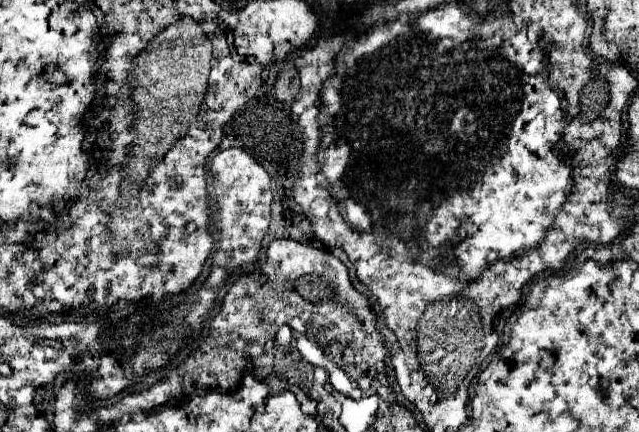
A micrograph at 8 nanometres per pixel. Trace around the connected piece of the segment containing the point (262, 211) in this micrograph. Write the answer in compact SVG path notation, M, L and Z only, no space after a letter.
M231 147L227 151L217 153L211 161L211 173L215 175L213 187L217 193L219 207L219 247L215 251L213 267L233 271L259 261L261 243L267 235L271 221L273 193L269 187L269 175L247 151L239 147Z

